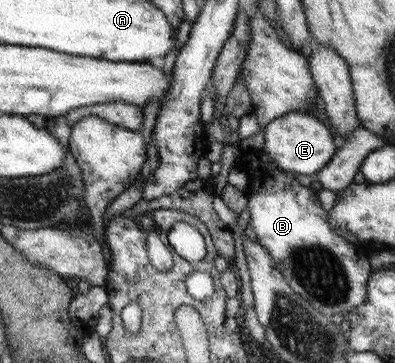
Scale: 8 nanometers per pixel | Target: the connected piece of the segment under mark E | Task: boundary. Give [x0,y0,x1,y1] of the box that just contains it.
[263,111,337,174]

